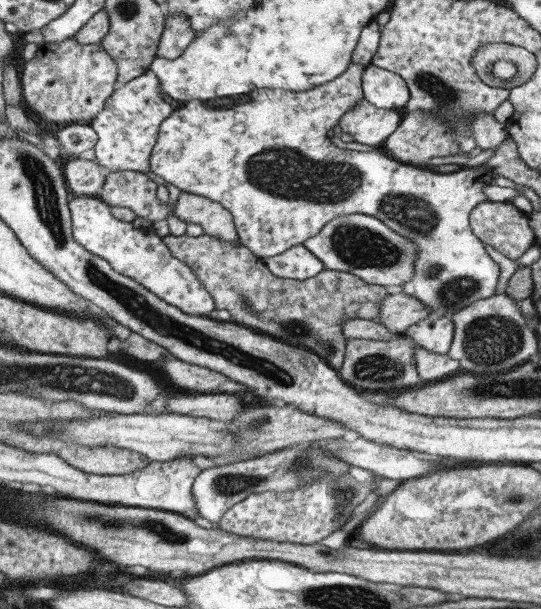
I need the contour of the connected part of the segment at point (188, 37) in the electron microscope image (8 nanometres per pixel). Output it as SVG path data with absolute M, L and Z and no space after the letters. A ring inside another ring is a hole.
M181 13L169 15L164 19L164 29L158 40L156 54L161 58L173 60L189 46L196 35L197 32L191 30L189 17Z

